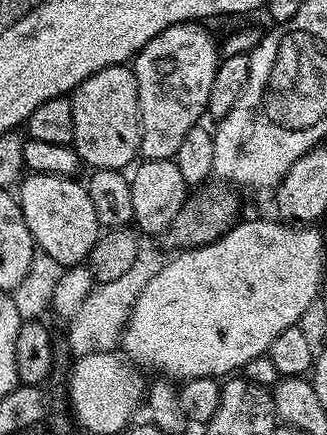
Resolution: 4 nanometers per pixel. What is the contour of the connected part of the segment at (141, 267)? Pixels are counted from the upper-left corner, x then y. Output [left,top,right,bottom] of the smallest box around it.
[67,245,166,358]

